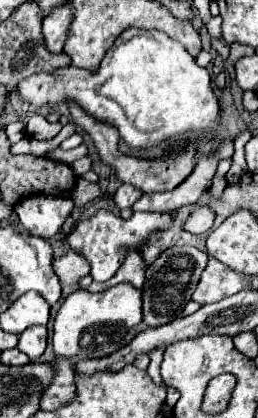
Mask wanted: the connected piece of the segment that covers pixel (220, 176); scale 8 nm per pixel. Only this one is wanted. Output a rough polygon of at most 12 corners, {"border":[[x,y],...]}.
{"border":[[230,158],[220,160],[210,186],[210,196],[220,198],[228,186],[225,180]]}

